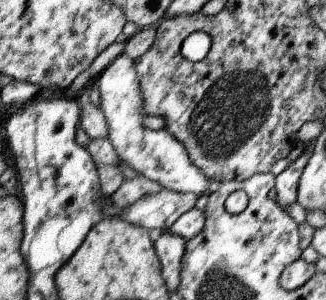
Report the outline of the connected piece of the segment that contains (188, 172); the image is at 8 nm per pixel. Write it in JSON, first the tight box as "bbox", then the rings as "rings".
{"bbox":[95,53,218,197],"rings":[[[122,53],[95,78],[100,90],[101,111],[107,120],[110,142],[122,163],[137,173],[155,180],[163,188],[179,193],[192,193],[199,197],[215,189],[218,181],[208,178],[193,163],[187,148],[168,129],[150,130],[143,125],[145,100],[137,76],[136,62]]]}

